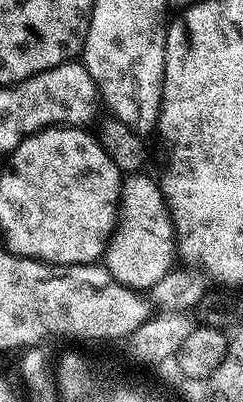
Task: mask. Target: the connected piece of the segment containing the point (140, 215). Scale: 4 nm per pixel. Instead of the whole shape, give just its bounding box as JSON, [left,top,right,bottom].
[103,172,176,292]

